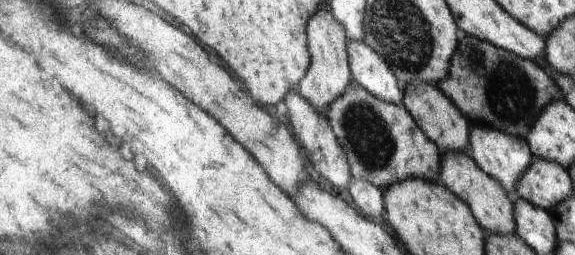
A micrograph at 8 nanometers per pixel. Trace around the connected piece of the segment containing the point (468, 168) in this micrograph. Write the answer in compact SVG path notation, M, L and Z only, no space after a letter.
M469 151L445 153L440 183L451 190L452 193L455 193L462 201L467 202L471 212L475 214L476 221L479 221L480 225L483 225L484 229L487 229L490 233L512 235L514 227L518 227L514 225L515 215L512 215L512 203L510 203L509 195L506 195L503 185L496 178L484 173L484 170L480 169Z

